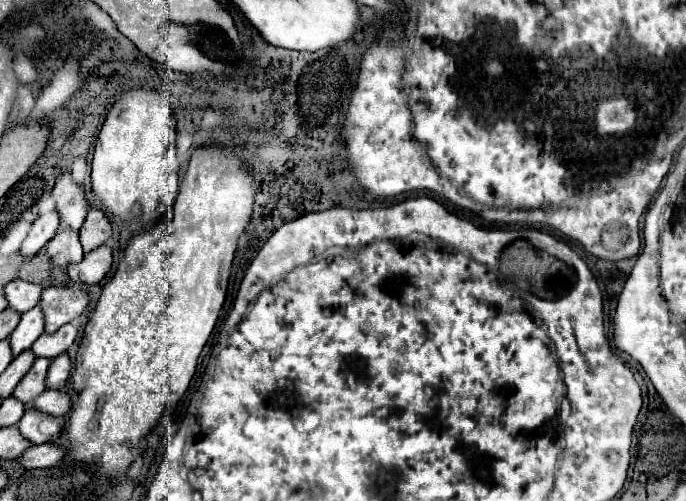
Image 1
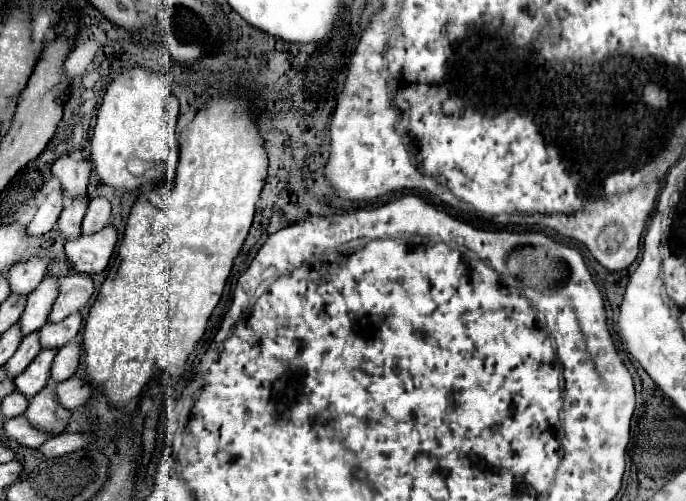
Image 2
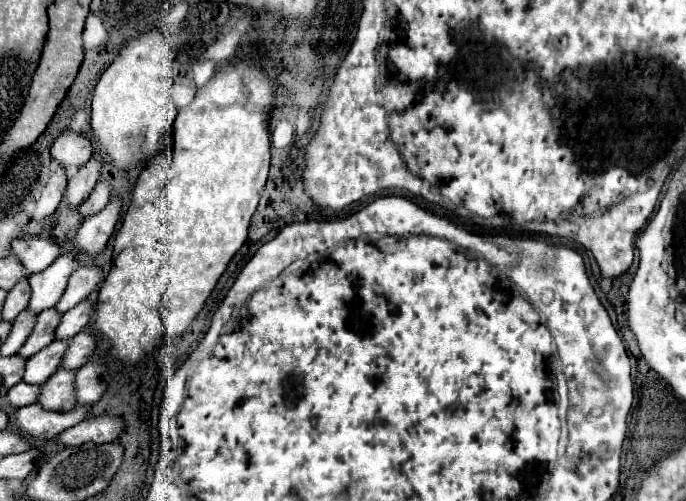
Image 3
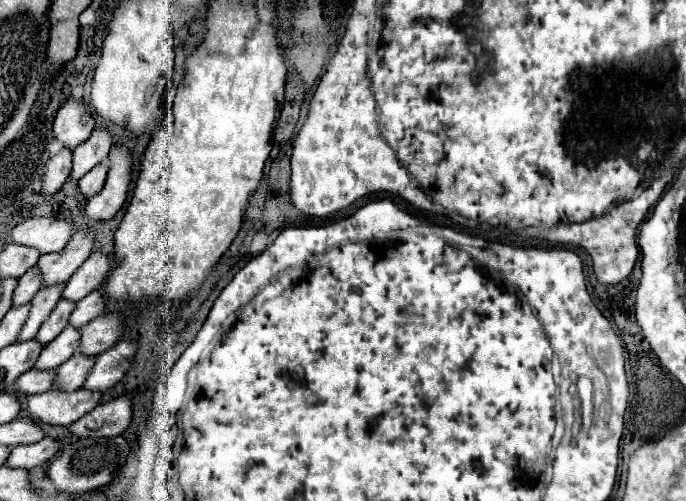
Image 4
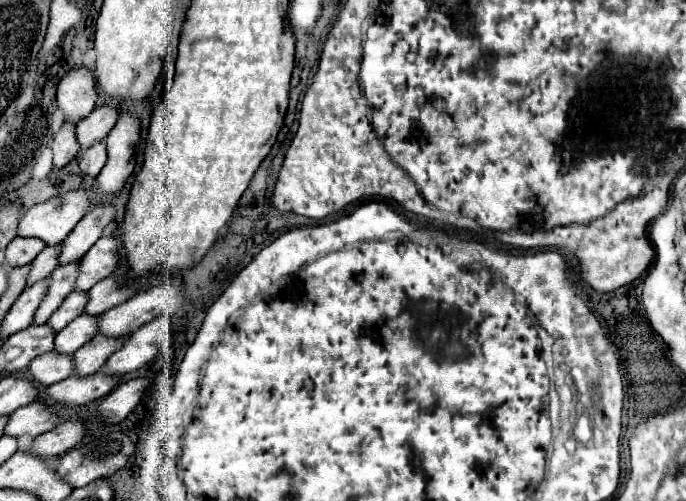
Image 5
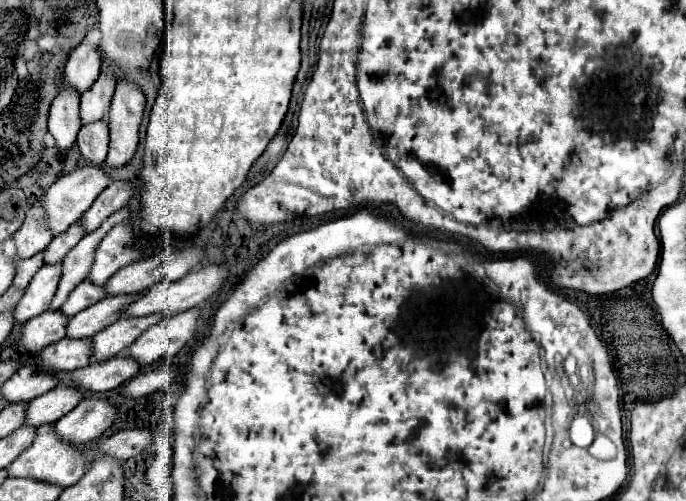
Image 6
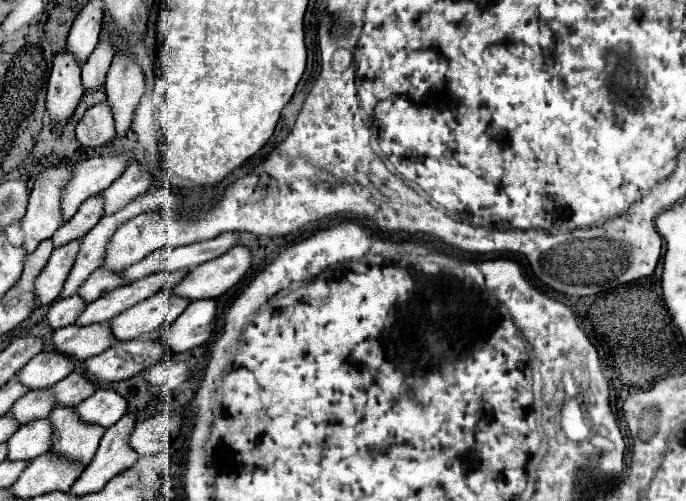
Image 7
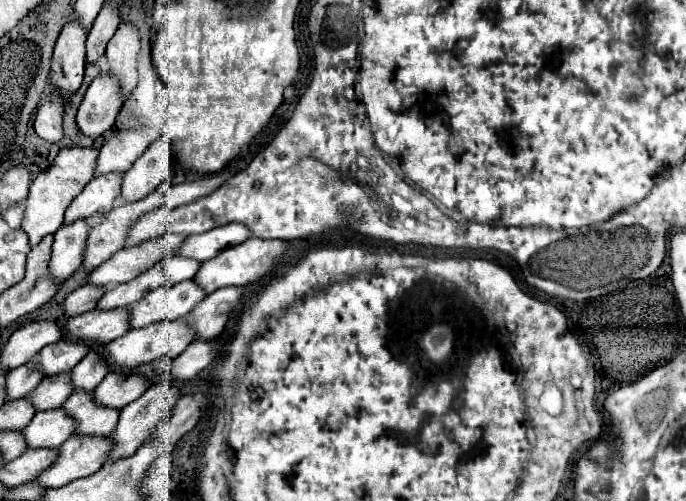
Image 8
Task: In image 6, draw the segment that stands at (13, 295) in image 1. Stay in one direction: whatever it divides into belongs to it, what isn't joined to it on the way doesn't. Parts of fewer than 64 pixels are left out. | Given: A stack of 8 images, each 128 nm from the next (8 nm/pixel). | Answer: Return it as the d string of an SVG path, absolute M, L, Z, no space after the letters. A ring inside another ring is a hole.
M86 166L86 168L76 168L72 174L62 176L56 184L52 184L46 194L44 194L44 222L48 230L58 236L66 232L74 222L82 218L82 214L92 206L96 196L108 186L110 176L96 166Z

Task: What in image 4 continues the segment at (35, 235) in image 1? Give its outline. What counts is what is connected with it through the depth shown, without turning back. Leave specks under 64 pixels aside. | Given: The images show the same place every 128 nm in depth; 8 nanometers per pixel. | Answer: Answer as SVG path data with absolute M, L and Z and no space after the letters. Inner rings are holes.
M62 148L48 164L48 172L42 182L42 194L52 196L60 192L60 188L64 186L64 182L70 176L70 170L72 170L72 152Z

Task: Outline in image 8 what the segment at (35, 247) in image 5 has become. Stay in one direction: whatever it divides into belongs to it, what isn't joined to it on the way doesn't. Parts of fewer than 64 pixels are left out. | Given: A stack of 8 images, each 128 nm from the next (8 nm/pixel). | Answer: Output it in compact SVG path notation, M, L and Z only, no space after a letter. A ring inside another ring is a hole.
M94 148L60 150L54 164L36 176L36 180L30 186L30 194L28 194L28 202L26 202L26 210L24 210L24 220L22 220L22 230L28 234L30 246L36 246L46 234L56 234L56 230L64 222L64 212L70 206L70 202L94 178L96 158L98 158L98 150L94 150Z

